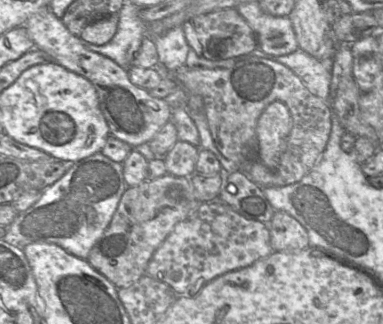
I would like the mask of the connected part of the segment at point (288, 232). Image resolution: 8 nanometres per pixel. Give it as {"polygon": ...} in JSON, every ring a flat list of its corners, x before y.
{"polygon":[[275,211,268,227,273,251,301,251,310,245,307,230,285,211]]}

